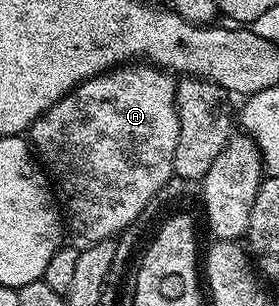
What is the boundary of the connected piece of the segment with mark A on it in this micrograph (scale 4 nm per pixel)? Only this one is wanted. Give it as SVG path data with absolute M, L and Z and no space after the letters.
M152 65L115 67L80 83L51 109L38 117L27 132L43 164L63 212L63 223L72 246L84 249L121 234L156 200L173 174L175 145L179 141L177 83L170 72Z

